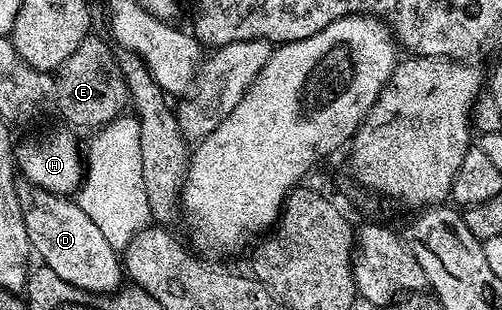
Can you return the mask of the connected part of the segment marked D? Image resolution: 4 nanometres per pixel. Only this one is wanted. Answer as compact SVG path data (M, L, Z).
M24 178L18 181L16 192L24 214L31 251L36 257L39 255L43 259L40 261L46 268L53 270L57 278L65 278L65 282L96 294L110 294L124 283L125 271L120 253L109 246L105 234L101 234L93 218L89 218L89 214L81 210L79 203L33 185Z

